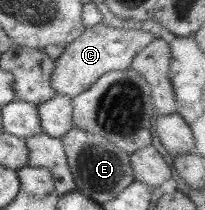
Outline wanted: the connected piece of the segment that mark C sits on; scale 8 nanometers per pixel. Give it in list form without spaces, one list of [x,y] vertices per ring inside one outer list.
[[[102,22],[85,29],[62,51],[62,54],[54,61],[54,68],[50,77],[51,87],[56,94],[64,96],[76,96],[84,92],[98,80],[99,76],[110,71],[126,70],[129,68],[132,57],[138,54],[153,38],[142,28],[112,28]]]

